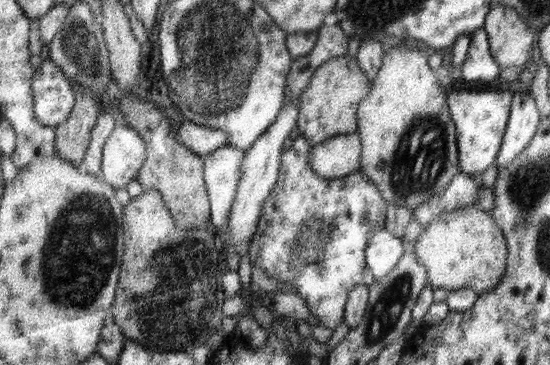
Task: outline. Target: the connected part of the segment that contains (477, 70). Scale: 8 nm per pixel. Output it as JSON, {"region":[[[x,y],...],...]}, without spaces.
{"region":[[[483,27],[470,34],[472,44],[463,64],[462,79],[469,85],[487,85],[496,81],[501,73],[499,64],[490,52],[489,36]]]}

